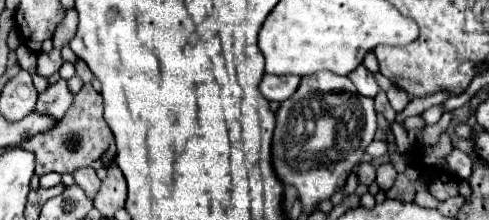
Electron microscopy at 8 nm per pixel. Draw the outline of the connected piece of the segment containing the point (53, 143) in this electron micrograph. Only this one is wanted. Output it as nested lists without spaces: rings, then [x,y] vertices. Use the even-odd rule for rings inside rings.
[[[85,84],[77,92],[73,106],[61,118],[61,126],[57,126],[57,130],[49,130],[49,134],[37,134],[37,138],[29,138],[29,142],[23,142],[21,148],[33,150],[37,154],[35,174],[39,176],[47,172],[73,174],[73,170],[83,166],[109,166],[115,158],[115,136],[103,118],[103,96],[95,92],[91,84]]]

